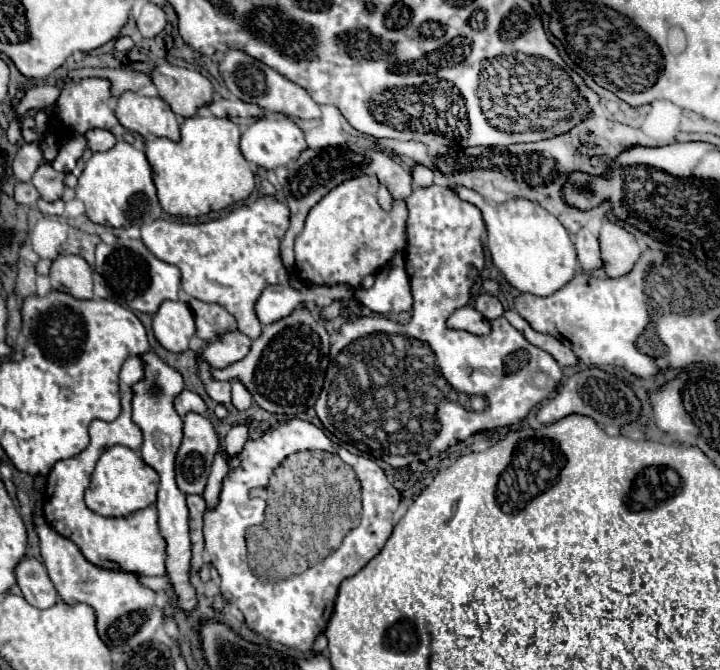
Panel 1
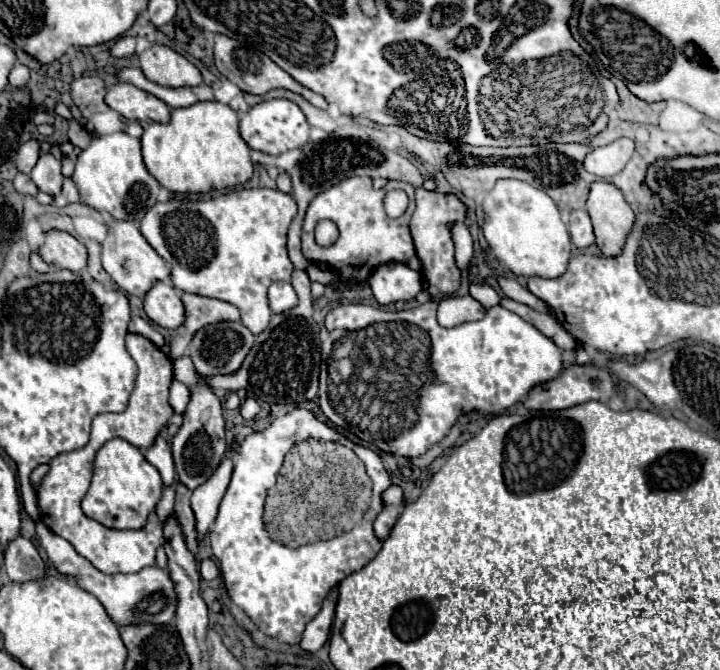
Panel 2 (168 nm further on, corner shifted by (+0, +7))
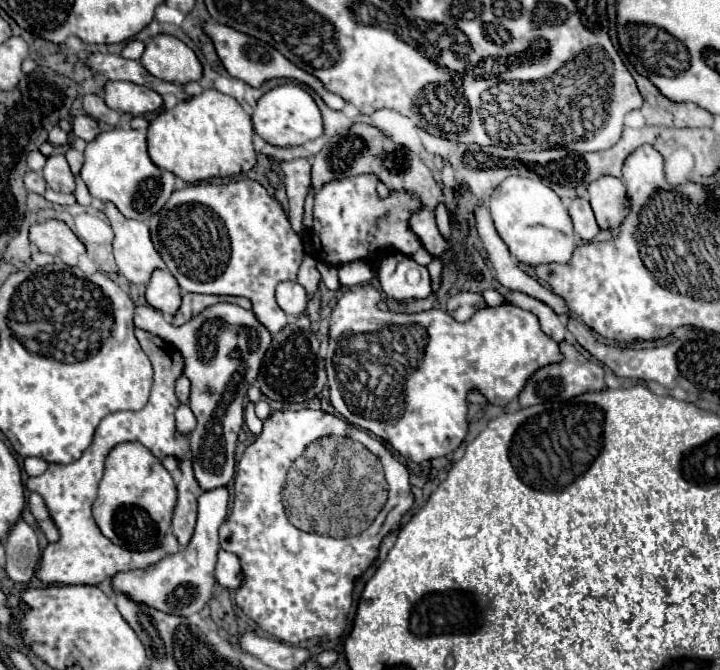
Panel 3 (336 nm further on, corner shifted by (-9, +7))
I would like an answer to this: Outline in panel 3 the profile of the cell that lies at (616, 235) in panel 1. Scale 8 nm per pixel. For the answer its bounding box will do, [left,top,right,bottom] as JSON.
[589,175,631,231]

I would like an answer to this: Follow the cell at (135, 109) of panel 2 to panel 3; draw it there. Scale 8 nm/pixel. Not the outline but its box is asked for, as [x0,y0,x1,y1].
[105,81,163,115]

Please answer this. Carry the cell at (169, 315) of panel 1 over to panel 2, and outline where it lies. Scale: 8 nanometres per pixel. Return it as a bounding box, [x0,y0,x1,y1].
[144,281,182,329]

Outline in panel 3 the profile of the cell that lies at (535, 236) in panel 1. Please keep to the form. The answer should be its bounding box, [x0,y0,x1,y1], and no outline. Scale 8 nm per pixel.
[489,177,577,267]

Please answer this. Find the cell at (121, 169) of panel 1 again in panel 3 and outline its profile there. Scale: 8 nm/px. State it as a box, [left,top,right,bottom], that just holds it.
[81,129,175,221]

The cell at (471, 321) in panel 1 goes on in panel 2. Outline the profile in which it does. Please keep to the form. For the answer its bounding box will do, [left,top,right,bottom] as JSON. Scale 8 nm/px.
[438,295,484,327]

